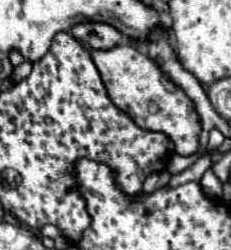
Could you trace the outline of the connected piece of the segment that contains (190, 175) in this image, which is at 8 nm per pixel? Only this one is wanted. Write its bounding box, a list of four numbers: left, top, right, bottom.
[168,155,212,187]

